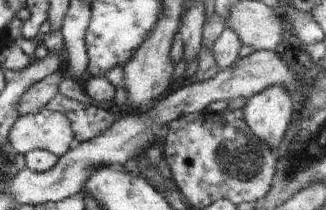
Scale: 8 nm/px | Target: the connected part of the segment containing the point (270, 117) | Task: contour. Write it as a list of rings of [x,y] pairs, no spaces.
[[[274,85],[246,99],[240,111],[248,130],[276,154],[276,148],[292,119],[290,97]]]

